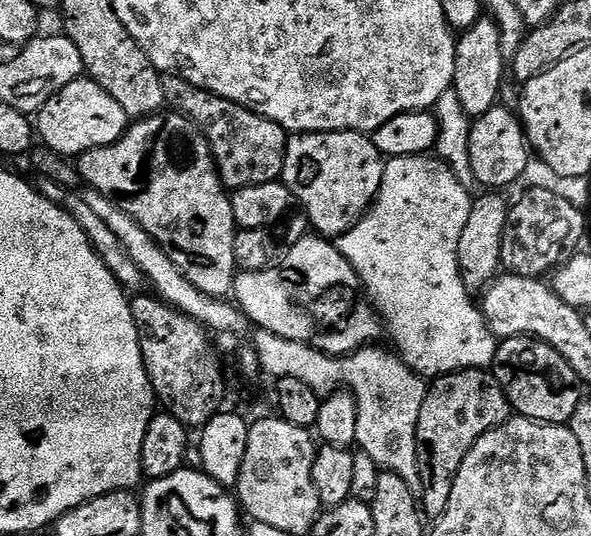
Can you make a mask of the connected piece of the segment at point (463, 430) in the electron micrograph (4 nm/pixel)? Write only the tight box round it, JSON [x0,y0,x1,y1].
[417,369,514,520]

